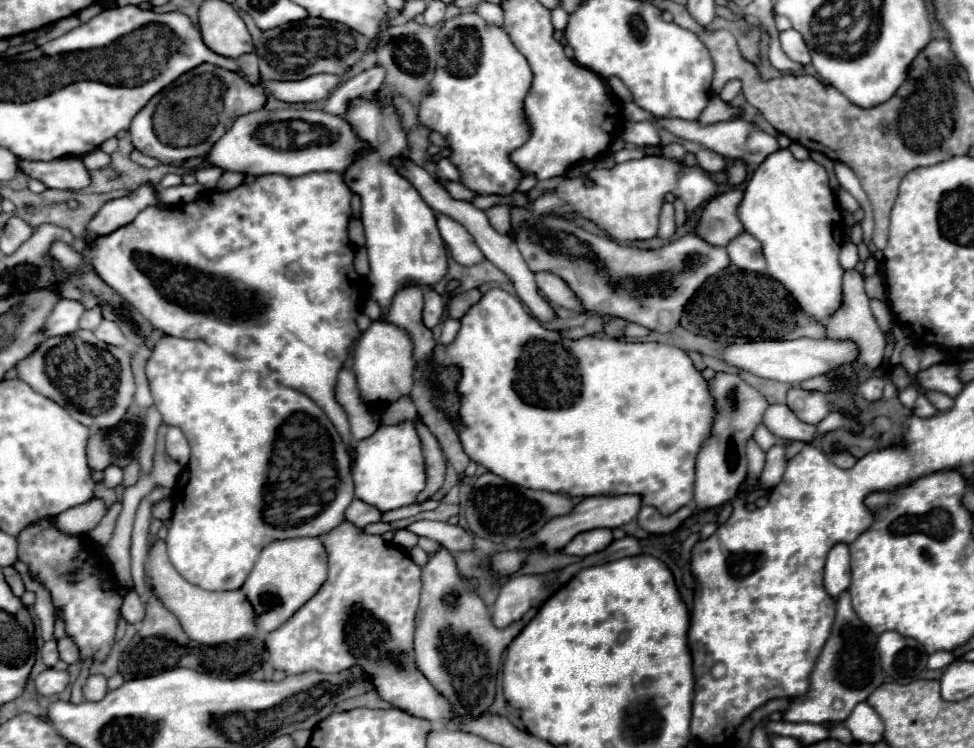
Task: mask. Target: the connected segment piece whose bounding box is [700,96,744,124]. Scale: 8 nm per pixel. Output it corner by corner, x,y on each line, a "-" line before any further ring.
712,96
706,110
700,114
700,122
702,124
716,124
716,122
724,122
724,120
732,120
734,116
742,116
742,108
734,108
726,102
722,102
718,96

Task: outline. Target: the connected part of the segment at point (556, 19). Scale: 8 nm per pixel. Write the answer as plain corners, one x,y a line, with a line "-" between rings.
554,8
552,10
552,24
554,24
556,30
564,30
566,24
568,24
568,18
570,18
570,14
564,8

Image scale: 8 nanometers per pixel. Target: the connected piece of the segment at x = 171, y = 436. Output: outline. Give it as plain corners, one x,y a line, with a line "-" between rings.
170,426
168,428
168,434
166,434
166,452
172,460
180,462
182,466
188,464
188,458
190,458
190,446
188,446
188,440
186,436
182,434
180,428
176,426

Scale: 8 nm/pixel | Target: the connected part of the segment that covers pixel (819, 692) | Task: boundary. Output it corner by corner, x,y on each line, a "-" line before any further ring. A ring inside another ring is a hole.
842,592
836,600
836,620
832,634
812,672
812,688
808,690
808,694
790,702
790,708
784,712
784,720
822,724
840,722
848,718
852,710
852,700
860,702
862,698
868,698
874,686
880,686
884,682
884,672
880,668
880,658
876,652
876,638
878,636
872,630
868,630
868,626
864,626
864,622
860,622
856,612
852,610
850,594

